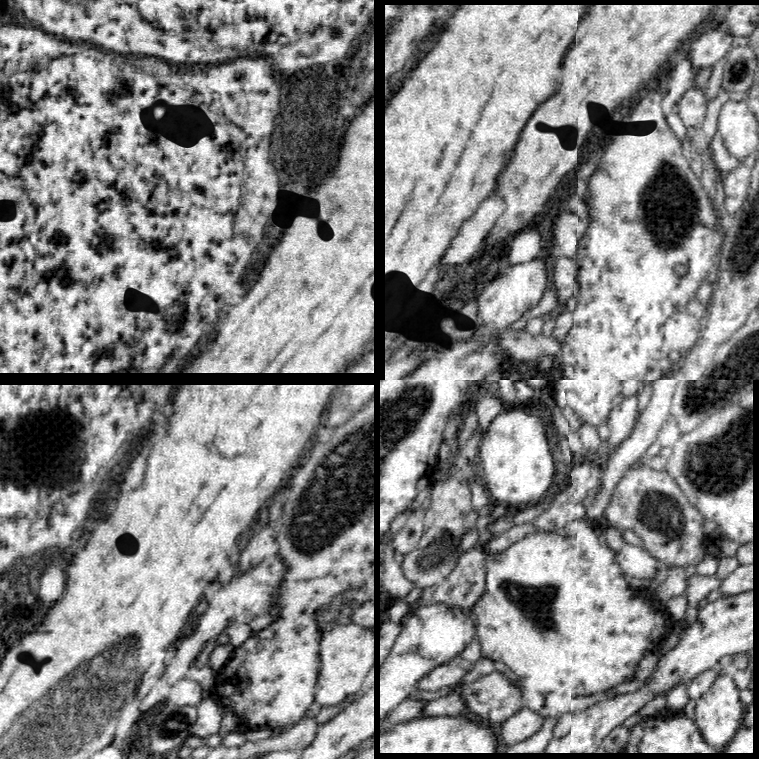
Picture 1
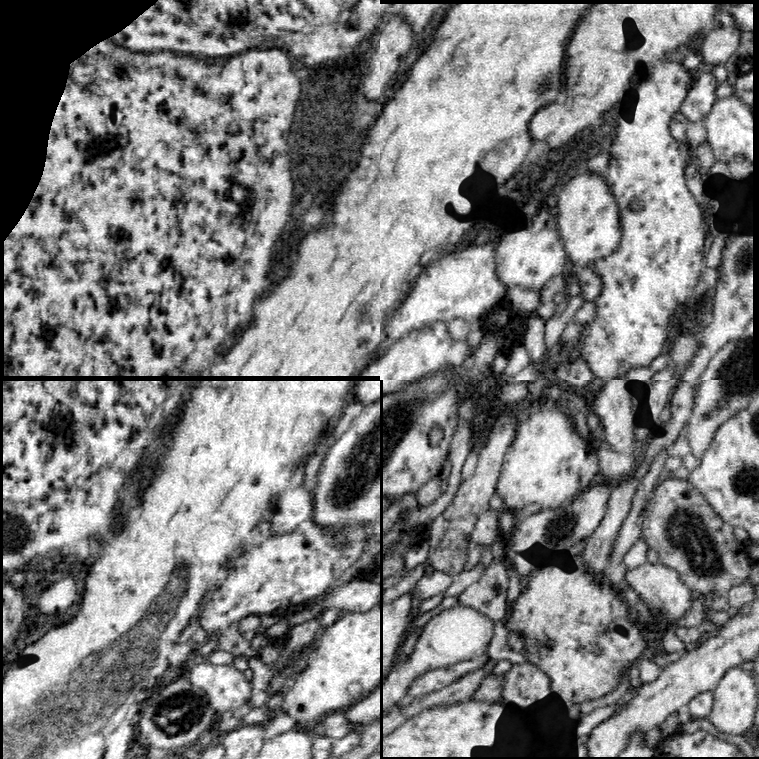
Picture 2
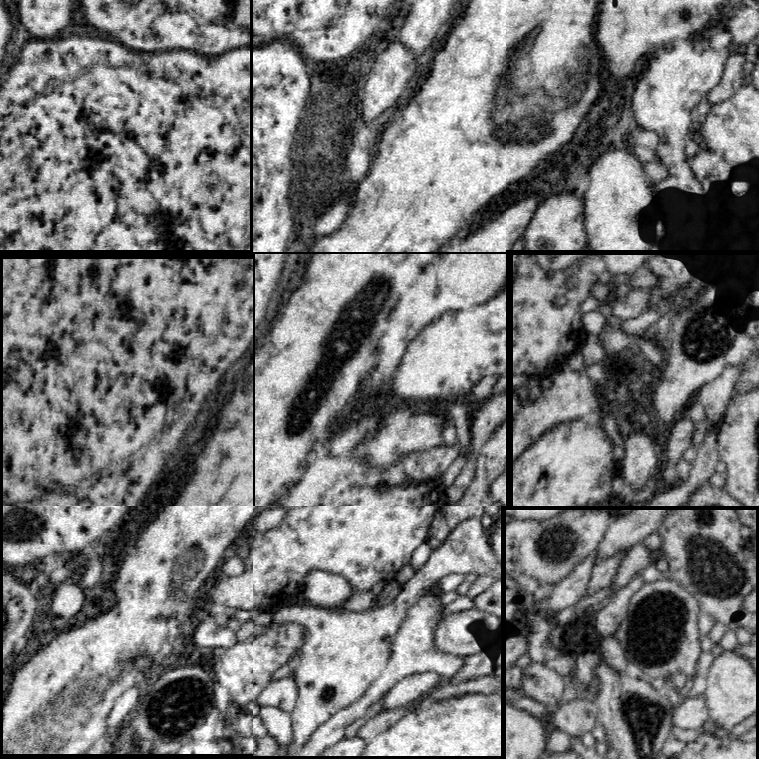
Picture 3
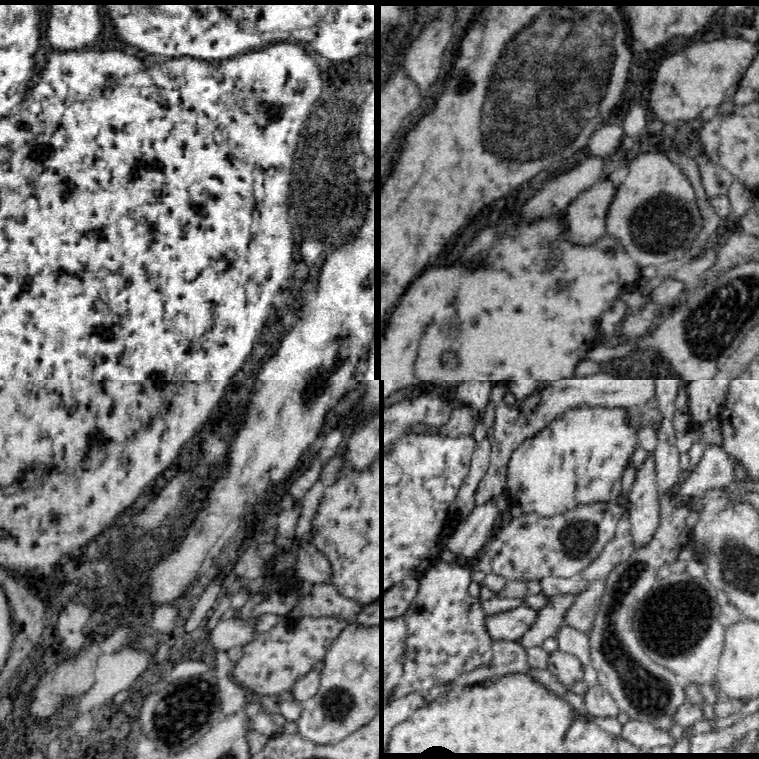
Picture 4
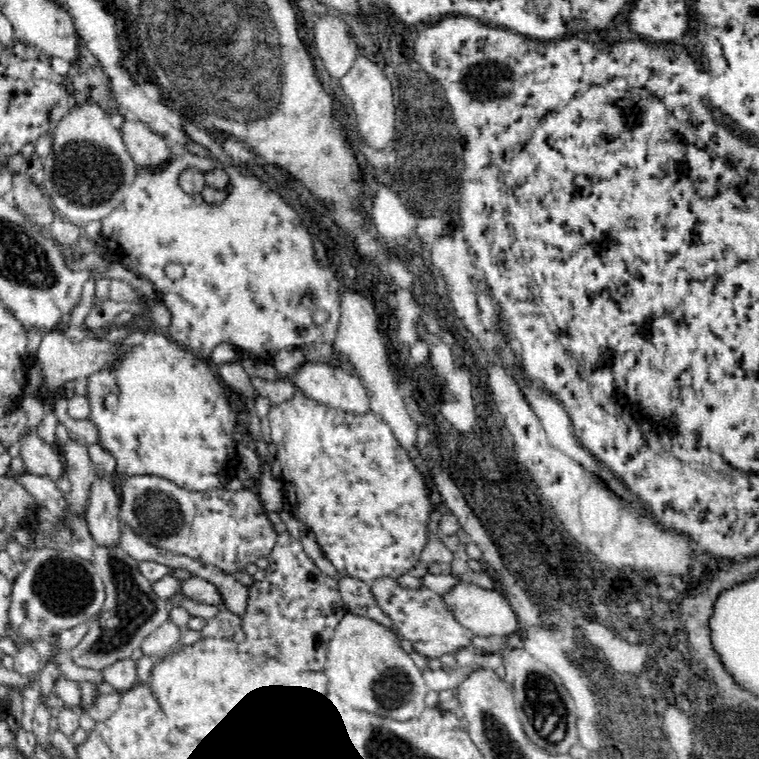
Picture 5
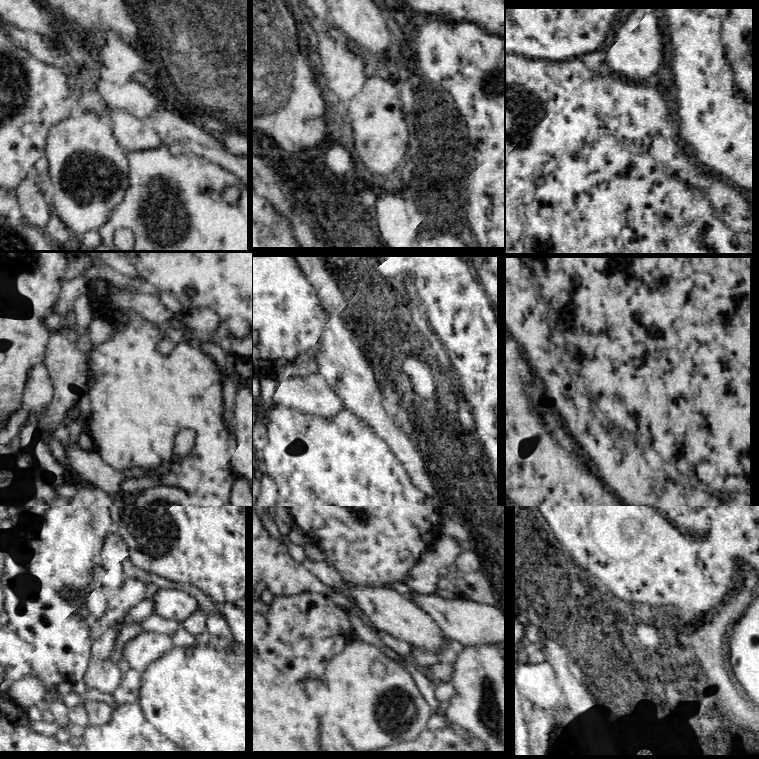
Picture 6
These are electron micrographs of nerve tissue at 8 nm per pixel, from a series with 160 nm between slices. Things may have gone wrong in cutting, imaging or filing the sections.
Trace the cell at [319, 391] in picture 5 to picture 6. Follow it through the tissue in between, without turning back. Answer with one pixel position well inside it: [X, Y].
[311, 394]

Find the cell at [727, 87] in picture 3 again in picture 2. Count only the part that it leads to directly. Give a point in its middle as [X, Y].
[700, 99]

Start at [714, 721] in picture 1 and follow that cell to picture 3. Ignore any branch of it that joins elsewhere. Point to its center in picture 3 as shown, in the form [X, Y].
[734, 694]

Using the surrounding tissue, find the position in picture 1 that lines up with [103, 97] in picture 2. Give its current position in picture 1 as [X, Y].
[94, 102]

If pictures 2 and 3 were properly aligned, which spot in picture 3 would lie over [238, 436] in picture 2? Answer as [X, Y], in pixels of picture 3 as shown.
[237, 441]

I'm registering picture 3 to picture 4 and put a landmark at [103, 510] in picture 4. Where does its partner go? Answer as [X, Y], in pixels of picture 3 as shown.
[106, 506]

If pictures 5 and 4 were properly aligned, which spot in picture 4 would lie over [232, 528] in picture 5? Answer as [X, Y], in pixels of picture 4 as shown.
[517, 551]

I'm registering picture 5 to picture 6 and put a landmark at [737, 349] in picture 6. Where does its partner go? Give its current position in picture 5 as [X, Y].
[731, 319]

